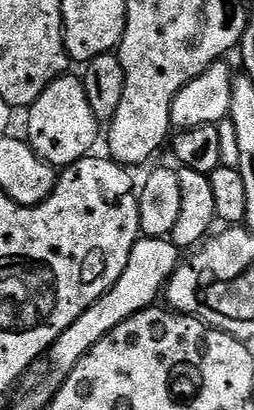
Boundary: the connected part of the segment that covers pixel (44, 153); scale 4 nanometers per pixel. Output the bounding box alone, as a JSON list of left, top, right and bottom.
[24,76,100,168]

